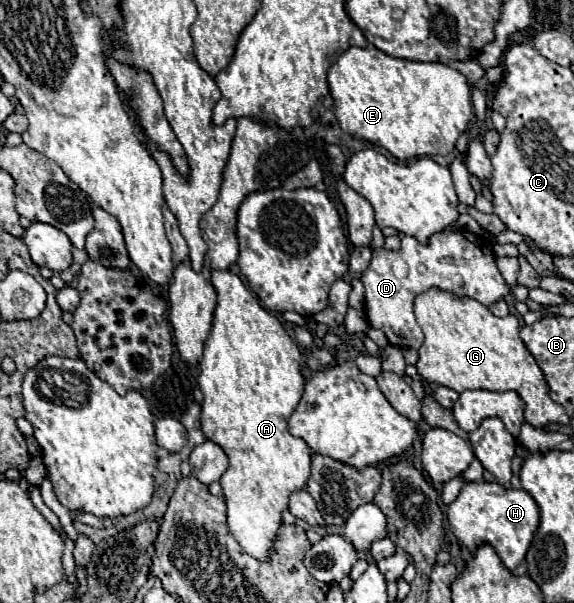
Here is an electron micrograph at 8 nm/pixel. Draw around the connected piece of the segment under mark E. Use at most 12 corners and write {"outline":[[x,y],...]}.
{"outline":[[349,47],[343,133],[401,161],[449,155],[473,107],[445,63]]}

